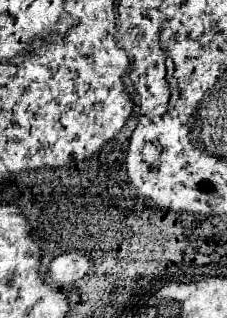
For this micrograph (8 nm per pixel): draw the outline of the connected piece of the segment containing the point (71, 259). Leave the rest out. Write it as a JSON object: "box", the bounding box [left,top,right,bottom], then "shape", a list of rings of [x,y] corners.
{"box":[50,252,90,284],"shape":[[[78,252],[62,254],[50,264],[50,280],[58,284],[72,284],[90,270],[90,258]]]}

